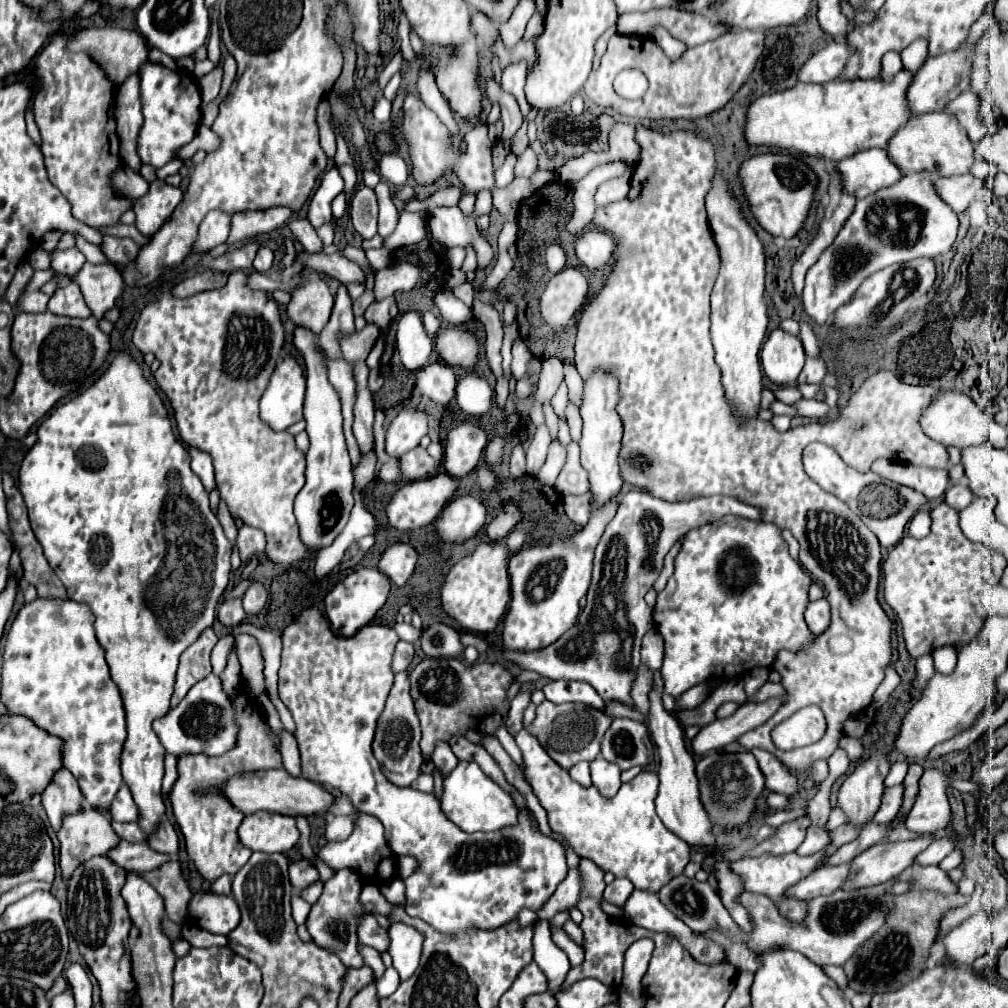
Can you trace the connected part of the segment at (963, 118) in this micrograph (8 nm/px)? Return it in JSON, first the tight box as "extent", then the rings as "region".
{"extent":[944,90,994,144],"region":[[[968,90],[962,92],[950,104],[946,104],[944,112],[958,118],[958,124],[966,130],[966,134],[968,134],[972,144],[976,144],[976,140],[980,140],[982,136],[986,136],[986,132],[990,132],[994,128],[994,126],[982,124],[982,120],[978,120],[978,98]]]}

